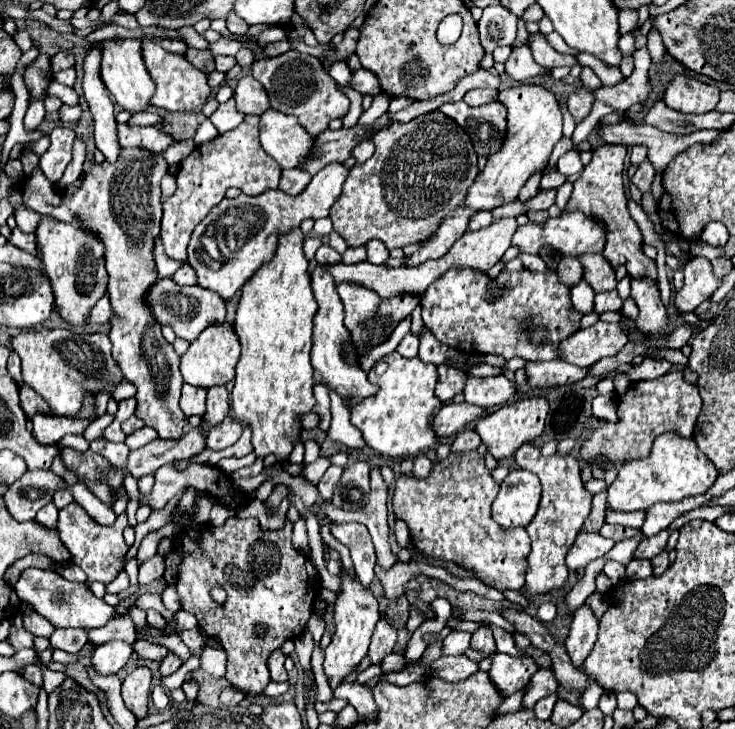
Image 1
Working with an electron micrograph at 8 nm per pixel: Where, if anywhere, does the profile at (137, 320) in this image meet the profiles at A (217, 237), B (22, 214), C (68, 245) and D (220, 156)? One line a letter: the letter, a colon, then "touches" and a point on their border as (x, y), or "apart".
A: apart
B: touches (31, 209)
C: touches (92, 235)
D: touches (161, 218)

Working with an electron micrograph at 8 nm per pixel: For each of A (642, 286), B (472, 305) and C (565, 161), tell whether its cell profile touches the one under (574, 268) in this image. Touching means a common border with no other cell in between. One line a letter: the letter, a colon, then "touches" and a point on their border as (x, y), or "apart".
A: apart
B: touches (560, 280)
C: apart

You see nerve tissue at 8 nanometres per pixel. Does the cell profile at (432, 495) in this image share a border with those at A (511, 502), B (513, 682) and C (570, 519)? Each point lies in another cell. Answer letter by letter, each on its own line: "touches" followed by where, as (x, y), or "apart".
A: touches (494, 518)
B: apart
C: touches (528, 556)

